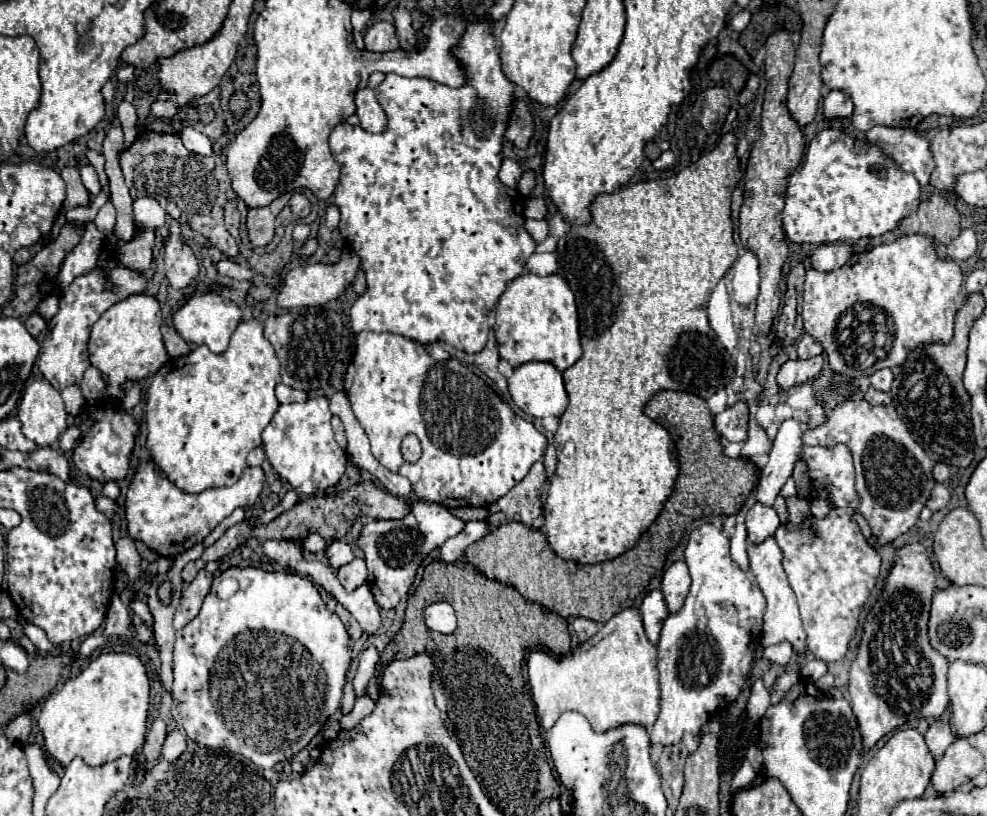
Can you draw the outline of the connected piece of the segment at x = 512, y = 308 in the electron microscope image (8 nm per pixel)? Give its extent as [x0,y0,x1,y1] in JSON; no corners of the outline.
[493,273,583,371]

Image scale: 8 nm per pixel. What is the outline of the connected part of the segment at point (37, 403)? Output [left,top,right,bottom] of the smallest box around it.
[17,379,67,447]

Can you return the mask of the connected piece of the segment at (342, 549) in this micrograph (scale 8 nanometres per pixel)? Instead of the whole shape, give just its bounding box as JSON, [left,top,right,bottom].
[325,539,355,569]

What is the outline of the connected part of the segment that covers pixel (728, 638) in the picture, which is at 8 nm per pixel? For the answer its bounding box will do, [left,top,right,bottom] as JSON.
[651,523,765,745]

